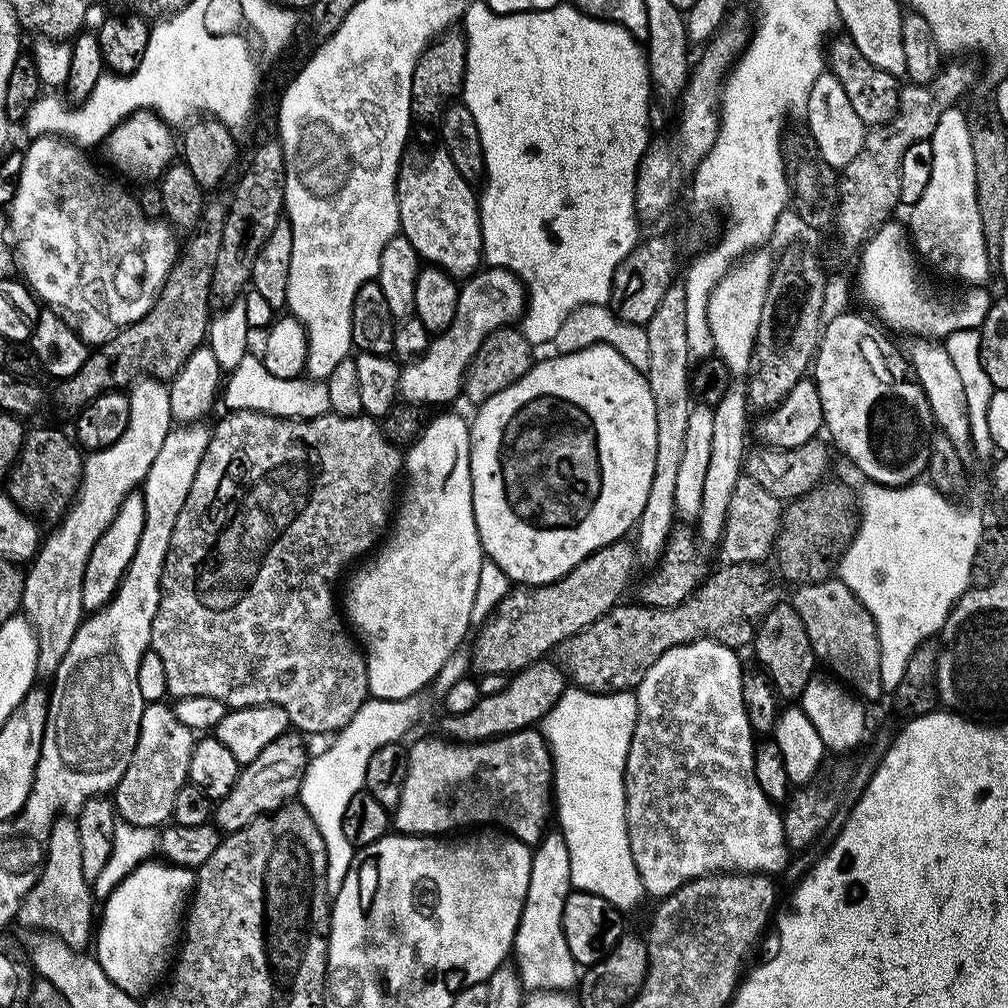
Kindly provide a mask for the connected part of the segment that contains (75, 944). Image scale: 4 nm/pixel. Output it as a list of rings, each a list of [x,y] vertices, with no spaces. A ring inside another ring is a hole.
[[[45,859],[36,885],[26,894],[20,903],[19,923],[29,924],[32,930],[52,933],[69,947],[84,950],[89,947],[94,936],[94,912],[92,916],[93,889],[82,878],[82,862],[72,860]],[[88,944],[88,947],[86,947]]]

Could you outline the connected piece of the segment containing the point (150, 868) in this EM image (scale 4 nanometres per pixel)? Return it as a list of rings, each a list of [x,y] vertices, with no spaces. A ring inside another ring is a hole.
[[[154,862],[137,865],[103,901],[104,913],[101,916],[99,913],[98,931],[94,936],[94,957],[101,964],[102,970],[111,982],[135,998],[153,991],[169,971],[178,948],[178,937],[182,932],[182,909],[185,907],[186,898],[191,897],[194,887],[194,872],[191,867],[167,862],[152,863]]]

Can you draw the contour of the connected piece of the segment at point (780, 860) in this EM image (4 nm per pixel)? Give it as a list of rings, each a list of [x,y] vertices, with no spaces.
[[[695,640],[682,646],[674,646],[646,670],[646,678],[634,690],[638,714],[634,734],[630,738],[630,750],[626,754],[626,770],[624,771],[624,789],[626,790],[626,824],[630,838],[630,854],[634,854],[634,866],[640,875],[640,881],[649,897],[663,898],[676,892],[684,883],[699,876],[716,872],[739,873],[783,873],[790,859],[790,849],[784,837],[783,815],[776,809],[773,797],[762,794],[762,786],[758,786],[758,778],[754,778],[754,733],[748,721],[746,706],[742,702],[742,674],[745,665],[740,664],[737,649],[727,648],[713,640]]]

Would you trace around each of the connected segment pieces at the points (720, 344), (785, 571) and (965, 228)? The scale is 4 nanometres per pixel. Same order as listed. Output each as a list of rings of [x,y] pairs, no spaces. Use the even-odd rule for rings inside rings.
[[[764,250],[753,251],[731,273],[732,284],[721,283],[713,295],[711,304],[708,305],[708,325],[712,331],[712,346],[715,355],[724,360],[733,374],[747,373],[752,367],[756,331],[762,318],[762,306],[768,293],[768,283],[772,280],[773,271],[774,260],[772,262]]]
[[[844,484],[824,487],[817,486],[800,499],[791,501],[782,512],[774,560],[780,563],[781,574],[788,580],[796,580],[797,585],[817,584],[829,579],[834,572],[833,561],[844,555],[858,527],[854,492]],[[828,560],[832,560],[832,564]]]
[[[960,106],[944,109],[938,126],[934,126],[931,136],[934,150],[934,170],[930,170],[930,182],[926,185],[922,198],[911,205],[912,224],[910,223],[910,240],[925,265],[933,264],[940,272],[953,276],[956,280],[965,280],[968,286],[983,285],[983,280],[990,276],[987,264],[986,239],[983,238],[982,223],[978,212],[978,198],[975,196],[974,151],[971,150],[970,131],[967,129],[967,111]]]

